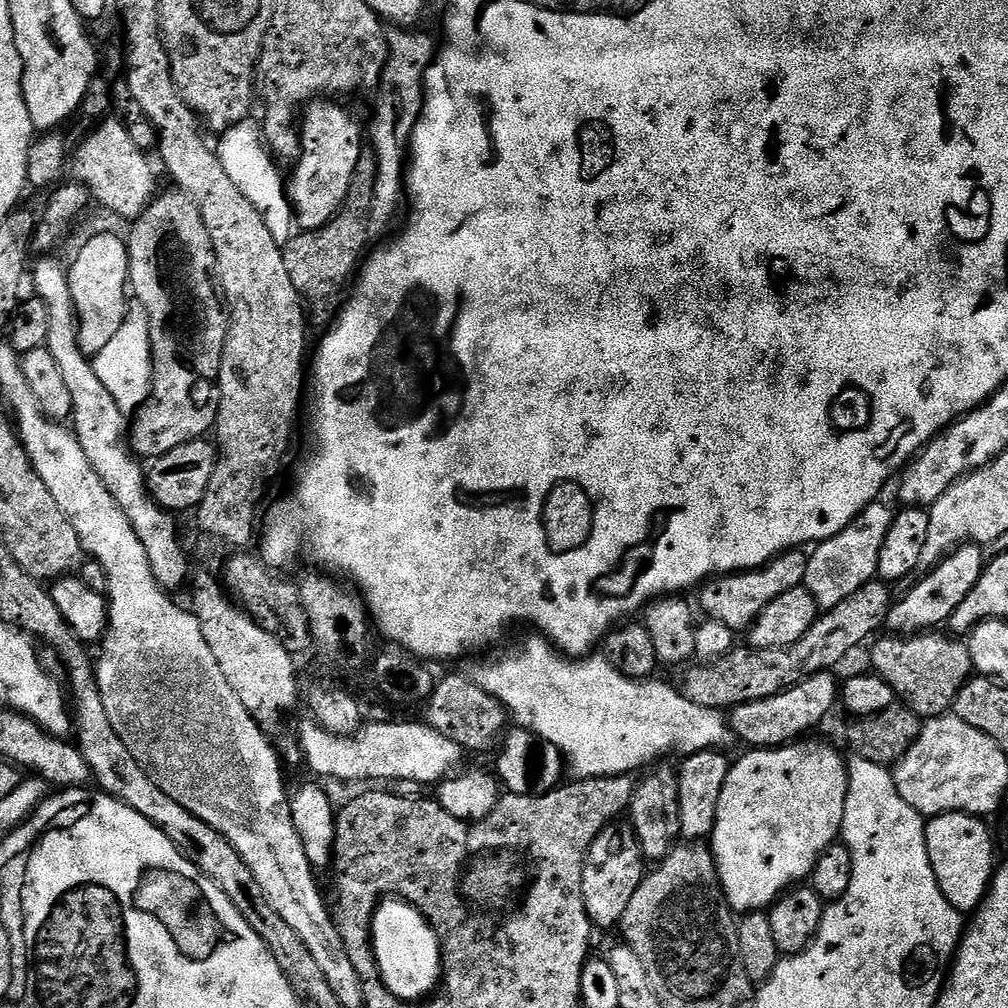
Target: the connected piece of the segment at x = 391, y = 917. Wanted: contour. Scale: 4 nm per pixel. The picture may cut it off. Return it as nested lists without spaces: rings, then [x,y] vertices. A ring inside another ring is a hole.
[[[395,898],[381,899],[376,905],[376,913],[372,915],[370,931],[372,952],[376,955],[380,977],[399,1000],[423,1001],[437,991],[442,980],[440,940],[434,929],[428,925],[428,919],[414,905]]]

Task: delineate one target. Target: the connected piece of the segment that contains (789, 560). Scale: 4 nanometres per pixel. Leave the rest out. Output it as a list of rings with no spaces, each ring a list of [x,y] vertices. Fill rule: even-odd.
[[[804,550],[783,552],[780,556],[765,564],[763,568],[755,568],[749,572],[729,572],[727,576],[713,576],[704,581],[698,589],[700,608],[707,619],[722,622],[722,626],[730,626],[734,634],[747,633],[748,629],[762,614],[774,598],[786,594],[786,590],[794,590],[803,585],[806,578],[809,553]]]

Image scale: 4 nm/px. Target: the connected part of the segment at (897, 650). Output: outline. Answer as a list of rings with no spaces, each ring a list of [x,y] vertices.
[[[936,630],[919,634],[884,634],[871,645],[875,675],[888,680],[903,707],[921,718],[951,713],[962,686],[974,676],[967,643],[955,635],[940,634]]]

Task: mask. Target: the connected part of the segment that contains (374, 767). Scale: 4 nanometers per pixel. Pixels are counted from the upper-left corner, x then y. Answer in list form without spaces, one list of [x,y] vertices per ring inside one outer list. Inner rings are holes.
[[[308,718],[298,737],[303,763],[309,764],[318,775],[333,776],[336,780],[412,780],[419,786],[439,785],[461,767],[460,759],[465,759],[466,753],[450,742],[446,734],[438,734],[427,722],[419,723],[368,722],[351,736],[337,736],[321,728],[315,719]]]

